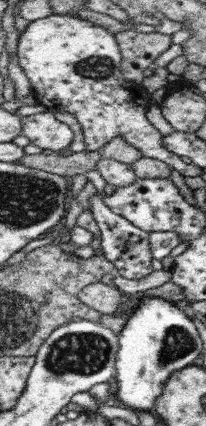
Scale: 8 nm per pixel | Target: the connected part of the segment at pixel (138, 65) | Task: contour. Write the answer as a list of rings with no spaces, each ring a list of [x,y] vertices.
[[[132,29],[115,33],[114,38],[121,54],[119,71],[122,78],[139,85],[145,79],[143,71],[171,44],[171,36]]]

